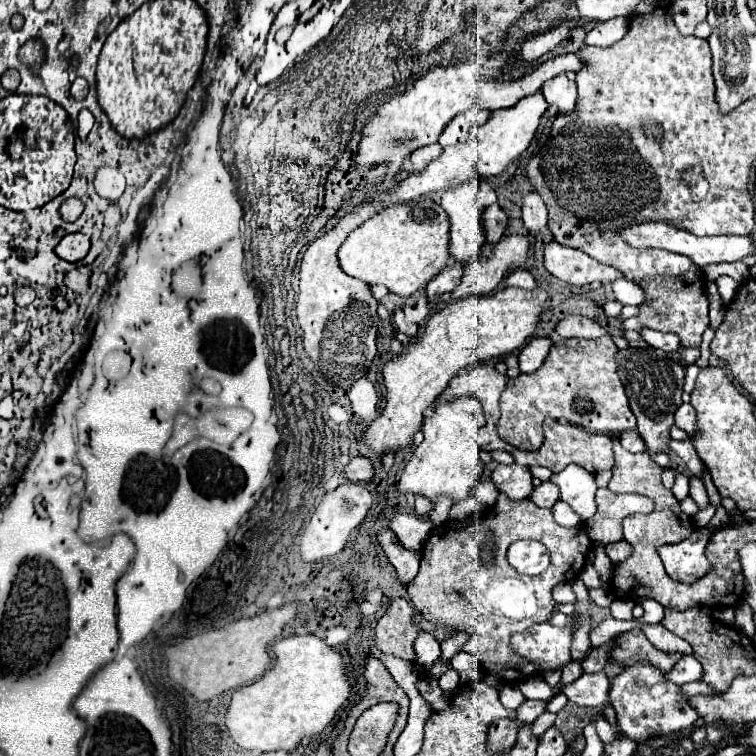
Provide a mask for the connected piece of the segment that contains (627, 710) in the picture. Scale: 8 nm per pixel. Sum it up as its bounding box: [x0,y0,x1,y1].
[609,662,697,742]

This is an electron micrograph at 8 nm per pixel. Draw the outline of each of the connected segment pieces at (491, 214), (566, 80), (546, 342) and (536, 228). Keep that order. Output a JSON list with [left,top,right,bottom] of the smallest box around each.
[[483,204,507,244],[541,74,577,112],[519,338,553,374],[523,192,547,234]]

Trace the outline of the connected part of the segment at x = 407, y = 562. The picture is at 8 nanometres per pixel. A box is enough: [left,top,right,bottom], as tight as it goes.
[377,528,419,588]

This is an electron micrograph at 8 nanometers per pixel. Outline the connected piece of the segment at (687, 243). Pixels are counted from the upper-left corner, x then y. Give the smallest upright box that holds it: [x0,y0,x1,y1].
[617,222,753,268]

